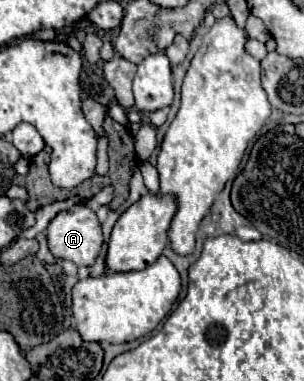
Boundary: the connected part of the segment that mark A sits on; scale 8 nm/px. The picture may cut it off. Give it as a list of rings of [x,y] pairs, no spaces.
[[[77,204],[71,210],[59,212],[47,226],[47,242],[49,242],[49,250],[55,258],[61,260],[71,260],[77,266],[91,266],[95,262],[95,258],[101,252],[103,246],[103,234],[101,234],[101,224],[95,216],[95,212],[85,206],[85,204]]]

